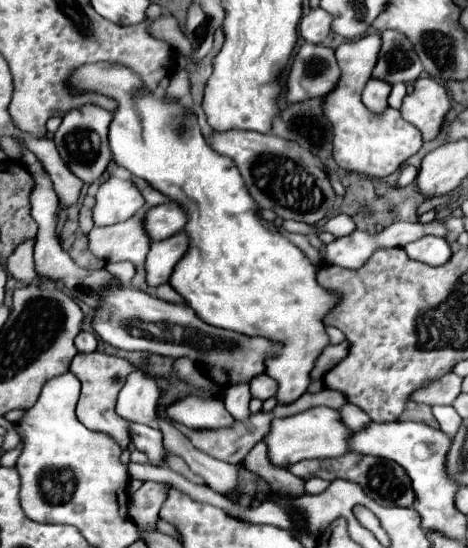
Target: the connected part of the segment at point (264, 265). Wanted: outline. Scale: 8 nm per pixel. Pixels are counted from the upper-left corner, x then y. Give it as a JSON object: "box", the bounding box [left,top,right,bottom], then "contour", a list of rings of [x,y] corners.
{"box":[68,63,342,405],"contour":[[[90,63],[74,69],[68,77],[68,87],[72,93],[100,93],[110,97],[118,103],[114,111],[114,119],[110,123],[110,149],[114,161],[128,169],[132,175],[146,179],[154,189],[172,197],[178,205],[186,207],[188,223],[184,231],[190,235],[190,249],[174,269],[170,277],[170,285],[186,299],[186,303],[194,309],[194,313],[206,321],[208,325],[230,329],[238,333],[266,337],[274,343],[282,343],[280,355],[268,357],[266,361],[266,375],[278,381],[278,403],[286,405],[306,393],[310,385],[310,371],[314,369],[314,359],[318,353],[330,343],[326,335],[324,317],[338,305],[342,299],[340,293],[322,289],[316,281],[316,267],[312,261],[286,237],[282,237],[272,225],[266,225],[250,197],[238,167],[228,157],[222,157],[212,147],[208,147],[206,139],[202,137],[198,117],[188,109],[182,107],[176,99],[166,99],[162,93],[148,91],[142,85],[142,79],[128,69],[126,65],[118,63]]]}

